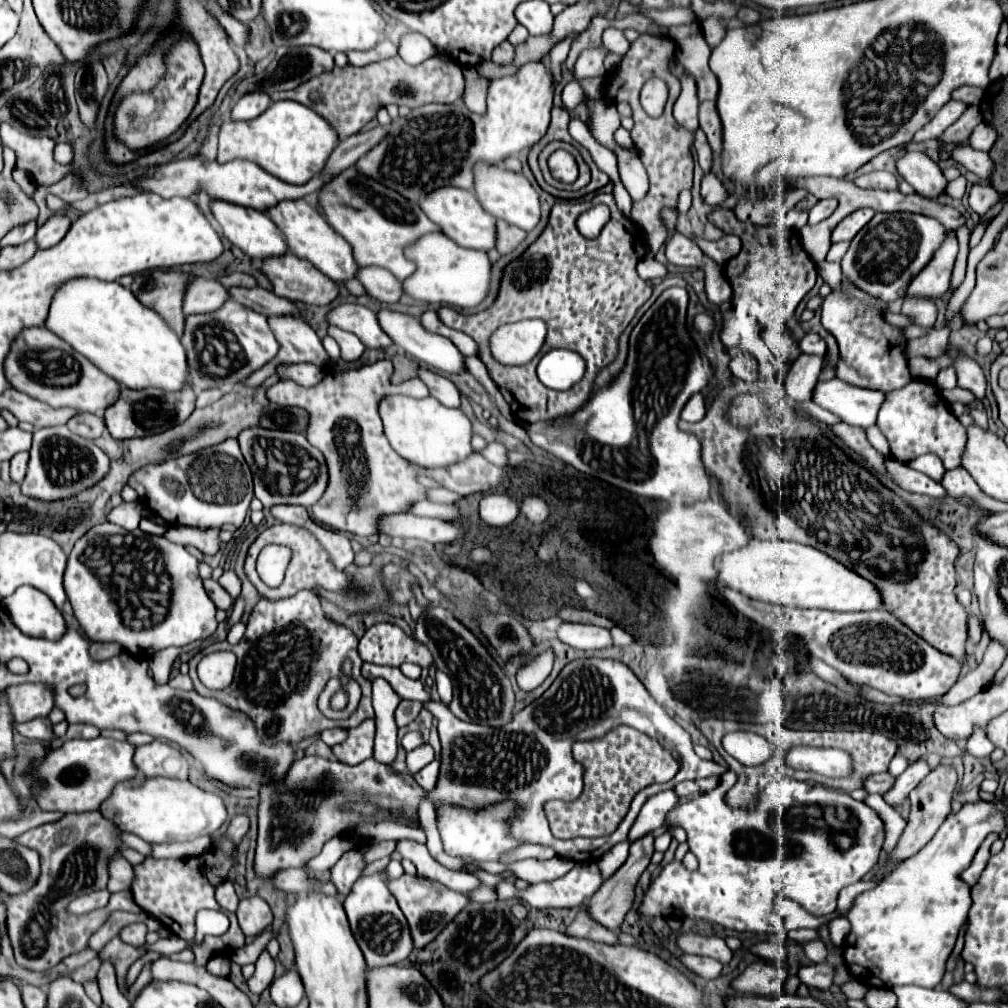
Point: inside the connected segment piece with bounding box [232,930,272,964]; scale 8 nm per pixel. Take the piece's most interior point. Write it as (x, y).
(248, 954)

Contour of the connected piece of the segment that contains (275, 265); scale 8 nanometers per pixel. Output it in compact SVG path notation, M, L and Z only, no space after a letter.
M290 252L264 260L262 266L260 266L260 272L272 282L276 296L288 298L292 302L324 306L324 304L330 304L338 296L338 286L332 280L328 280L328 276L320 274L318 268L312 266L308 260L302 260L302 258L298 258L298 256L290 254Z

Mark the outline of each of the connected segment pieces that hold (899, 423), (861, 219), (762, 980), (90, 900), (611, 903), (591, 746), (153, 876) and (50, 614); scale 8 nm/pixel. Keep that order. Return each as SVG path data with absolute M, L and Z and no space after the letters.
M912 380L908 386L888 392L888 400L878 412L876 426L886 436L892 458L902 464L908 464L922 454L936 454L946 470L954 470L960 466L960 452L964 452L966 428L950 412L948 404L940 400L938 388L930 382Z
M860 208L856 212L852 212L850 216L846 216L832 232L832 242L840 242L840 240L852 240L874 216L872 208Z
M754 962L732 982L732 986L744 994L776 996L784 992L786 978L788 972L784 967L768 962Z
M96 890L96 892L90 892L90 894L84 894L80 898L76 898L72 904L70 904L70 912L74 914L86 914L94 908L102 908L108 904L108 898L110 898L110 892L108 890Z
M644 836L644 838L640 838L640 840L636 840L636 842L630 844L630 856L628 856L628 860L614 872L614 876L610 876L608 880L604 880L604 884L600 886L600 890L588 902L588 910L590 910L590 914L592 914L594 920L598 920L600 924L604 924L610 930L616 930L622 924L626 912L634 904L636 882L638 882L640 874L644 872L644 868L650 864L652 852L654 852L654 836Z
M616 726L602 738L574 742L572 754L584 766L584 790L572 802L546 804L544 810L556 838L598 838L612 834L624 820L632 798L642 788L668 782L678 772L678 762L666 748L630 726Z
M212 848L208 860L204 862L200 862L200 858L186 858L186 860L144 858L142 864L134 866L132 894L136 904L144 912L148 912L158 920L170 920L172 924L168 924L168 928L176 936L184 940L192 940L196 934L196 926L194 926L196 912L202 908L222 910L214 898L214 890L218 888L218 884L222 884L228 878L230 868L232 868L232 858L224 854L222 848Z
M18 588L8 600L2 602L8 610L12 622L26 634L34 638L60 640L66 632L66 622L62 612L36 588Z

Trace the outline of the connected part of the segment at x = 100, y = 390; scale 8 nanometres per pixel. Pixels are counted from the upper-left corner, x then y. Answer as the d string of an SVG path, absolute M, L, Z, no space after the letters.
M44 326L26 328L20 332L20 336L16 336L4 360L4 376L14 390L26 392L32 398L50 404L52 408L68 406L78 412L100 414L112 406L120 394L120 384L114 378L106 376L88 358L74 352L70 344Z

